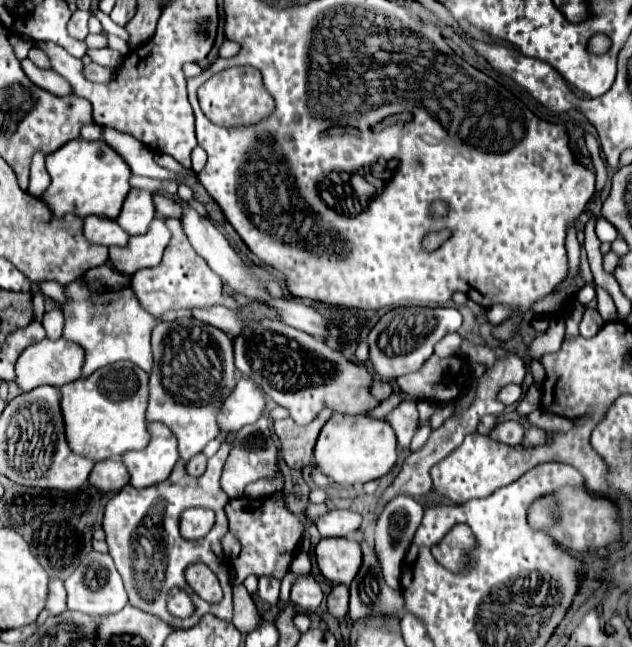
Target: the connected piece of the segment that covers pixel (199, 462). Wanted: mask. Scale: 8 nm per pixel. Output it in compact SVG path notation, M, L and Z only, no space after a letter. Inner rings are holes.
M199 453L199 455L195 455L195 457L187 463L187 473L189 473L191 477L199 477L199 475L203 475L205 465L207 465L207 459L205 459L203 453Z

